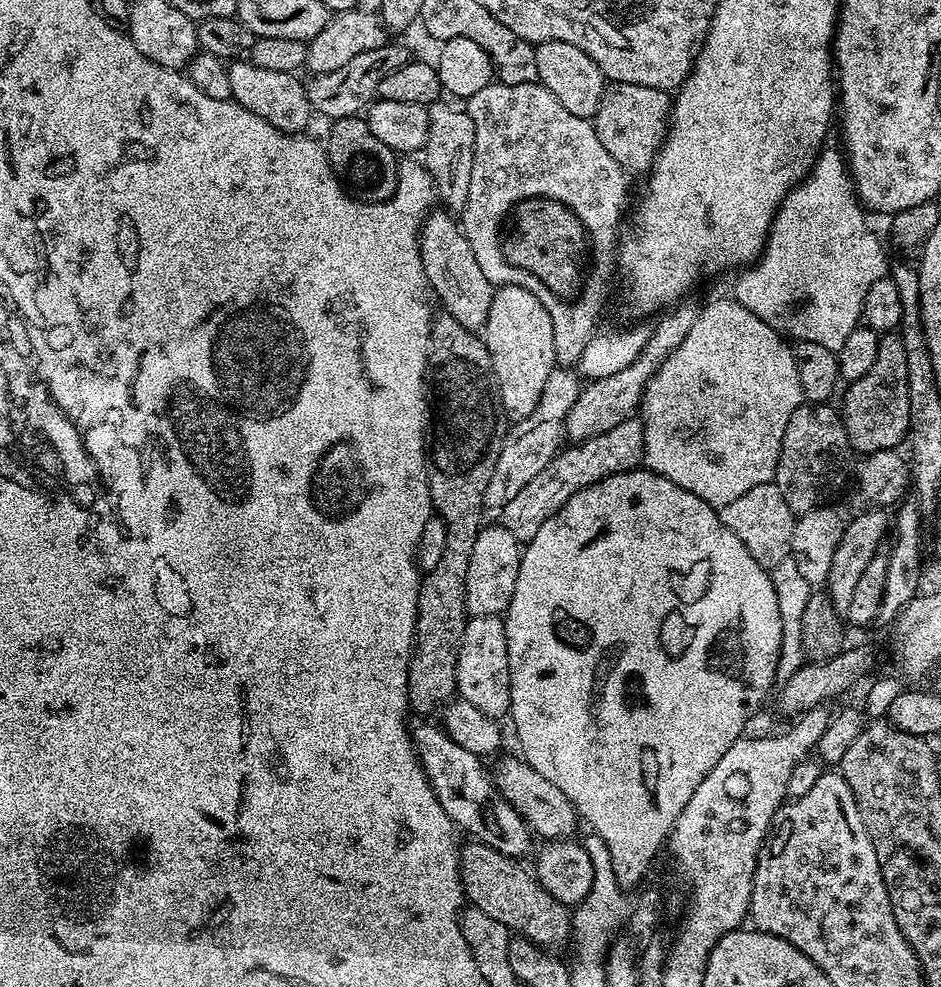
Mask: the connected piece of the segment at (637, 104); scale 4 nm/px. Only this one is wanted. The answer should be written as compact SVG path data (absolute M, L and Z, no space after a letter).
M609 83L598 102L592 125L598 136L598 142L618 162L625 173L647 173L652 167L664 136L668 132L670 115L670 96L663 88L638 86L637 84Z

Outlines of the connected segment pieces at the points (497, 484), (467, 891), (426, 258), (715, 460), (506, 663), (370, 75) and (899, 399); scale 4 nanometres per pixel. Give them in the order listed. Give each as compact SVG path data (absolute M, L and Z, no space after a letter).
M557 366L552 369L550 378L546 378L546 386L542 386L542 398L538 398L538 406L534 406L534 410L526 418L515 421L508 433L506 433L507 431L503 433L500 453L494 462L494 474L484 491L485 509L503 510L506 502L510 502L537 474L542 474L542 470L546 470L546 466L554 459L556 453L561 451L562 443L560 444L560 440L565 439L564 419L566 414L570 414L570 406L574 406L581 387L581 377L571 367Z
M468 842L460 848L460 881L464 884L464 894L469 905L474 906L478 910L482 910L482 914L490 914L490 918L494 918L494 922L502 922L502 926L506 926L509 932L517 936L525 936L530 942L540 945L545 950L557 950L567 942L568 936L574 932L574 916L570 911L569 905L558 902L558 898L554 898L547 892L539 880L531 871L528 872L523 868L521 861L515 856L507 856L498 850L494 850L490 846L479 842Z
M429 211L420 226L420 257L424 278L427 287L436 291L446 315L466 326L466 330L476 332L483 329L486 314L490 312L494 286L486 274L482 274L482 266L478 266L478 258L474 258L474 250L470 250L470 242L464 237L459 223L447 211L436 211Z
M734 298L728 300L712 300L705 308L701 307L694 318L694 326L690 326L690 332L682 342L669 354L658 366L658 370L648 379L648 385L644 387L644 393L638 405L638 419L644 425L644 457L642 464L647 471L670 478L682 490L690 490L690 494L698 494L702 502L711 504L719 510L726 506L726 502L735 502L746 490L754 490L754 486L773 483L776 479L776 467L780 457L782 446L782 434L786 430L786 422L790 422L790 414L805 403L802 394L802 382L798 382L798 366L794 366L794 354L789 341L774 331L758 314L750 314L746 306L742 306Z
M468 616L456 659L456 691L459 699L478 706L493 718L511 709L510 658L506 650L506 630L500 616Z
M386 42L382 46L378 46L374 50L366 50L362 54L358 54L351 62L346 62L346 66L338 66L338 70L330 70L321 76L313 75L312 81L307 81L308 101L312 107L313 113L329 116L329 121L335 122L344 120L348 116L360 116L367 109L370 101L376 96L376 87L378 82L382 82L382 78L386 78L386 74L390 74L390 70L398 70L398 66L408 63L410 53L400 44L392 44Z
M885 332L878 342L878 358L874 358L874 366L862 378L851 381L844 392L844 429L848 435L848 443L860 454L888 454L905 443L910 426L910 397L906 395L906 346L902 346L902 338L896 332Z

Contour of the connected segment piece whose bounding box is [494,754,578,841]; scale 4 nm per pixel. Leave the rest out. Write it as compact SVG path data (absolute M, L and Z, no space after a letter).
M519 755L503 756L499 757L501 760L496 764L496 772L494 768L496 788L502 798L506 798L506 802L510 802L514 810L518 810L520 817L528 823L528 828L537 837L544 836L540 838L545 841L571 837L576 824L578 825L578 817L570 798L566 798L566 794L562 794L558 786L550 786L550 781L542 778L542 774L538 774L538 770L534 770L534 766L530 766Z

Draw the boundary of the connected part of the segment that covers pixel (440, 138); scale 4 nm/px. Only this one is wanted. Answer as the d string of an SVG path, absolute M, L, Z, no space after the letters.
M437 102L427 105L430 118L430 130L426 134L426 142L422 149L422 163L428 169L434 196L440 200L449 213L458 214L466 206L466 194L470 192L470 166L474 166L474 122L470 122L467 111L463 107L455 108L452 104Z

